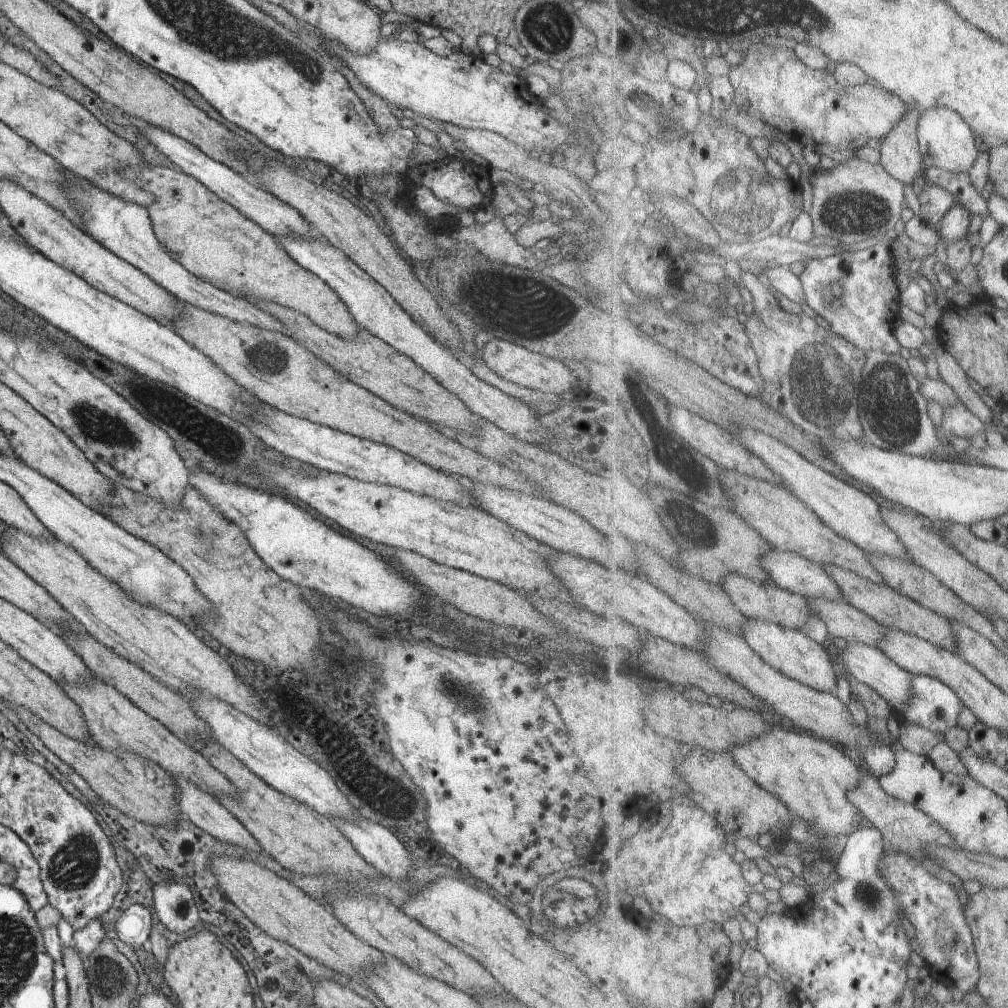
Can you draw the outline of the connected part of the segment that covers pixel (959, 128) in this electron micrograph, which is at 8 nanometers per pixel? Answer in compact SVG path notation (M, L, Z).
M936 106L921 116L920 140L926 167L944 167L954 172L967 172L976 166L982 153L981 139L975 128L954 108Z

